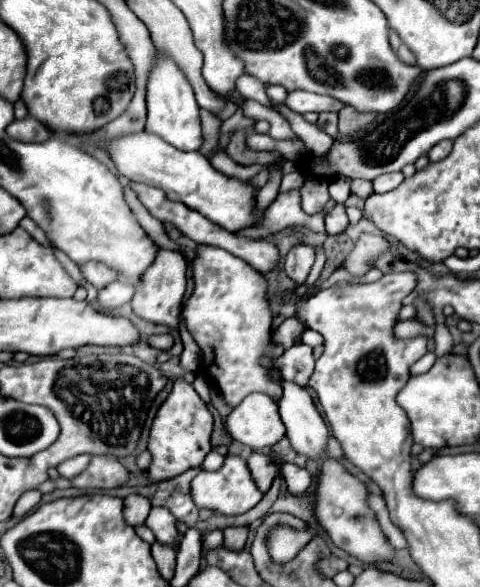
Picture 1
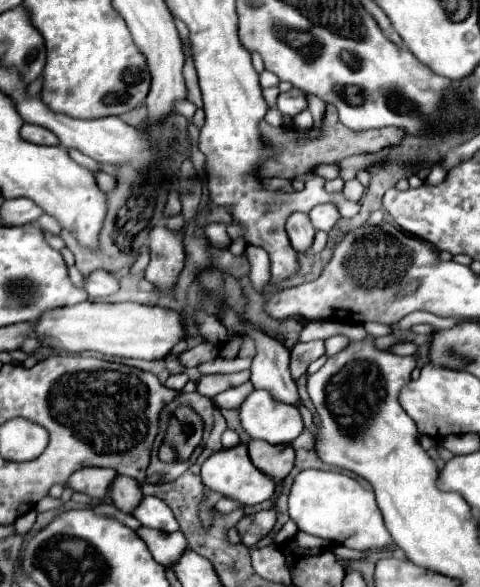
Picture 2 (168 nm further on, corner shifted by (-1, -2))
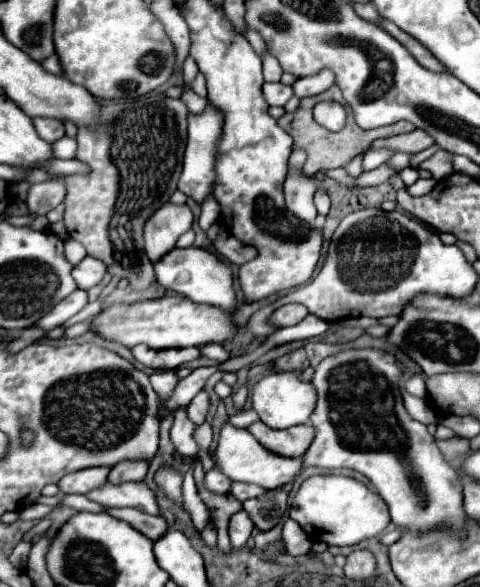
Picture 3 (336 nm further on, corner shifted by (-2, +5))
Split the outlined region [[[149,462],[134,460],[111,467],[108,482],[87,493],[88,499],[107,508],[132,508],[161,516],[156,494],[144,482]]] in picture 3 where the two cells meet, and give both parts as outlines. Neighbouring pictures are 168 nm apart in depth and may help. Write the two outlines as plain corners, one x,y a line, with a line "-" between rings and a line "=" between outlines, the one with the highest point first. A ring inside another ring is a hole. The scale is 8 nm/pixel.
143,460
117,463
117,465
111,467
108,482
112,485
144,482
148,472
148,465
149,462
143,462
=
143,482
112,485
105,483
87,493
88,499
107,508
132,508
148,515
161,516
156,494

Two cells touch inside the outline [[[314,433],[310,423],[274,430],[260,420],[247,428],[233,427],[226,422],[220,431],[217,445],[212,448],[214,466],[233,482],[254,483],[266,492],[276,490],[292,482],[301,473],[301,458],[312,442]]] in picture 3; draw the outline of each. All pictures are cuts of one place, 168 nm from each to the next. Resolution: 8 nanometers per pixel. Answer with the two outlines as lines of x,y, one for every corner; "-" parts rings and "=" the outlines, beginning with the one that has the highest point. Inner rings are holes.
260,420
249,425
247,430
267,451
289,459
302,458
315,433
310,423
274,430
=
226,422
219,435
217,445
212,448
214,466
233,482
254,483
268,492
292,482
301,473
301,468
303,468
301,458
289,459
289,457
282,457
267,451
247,428
233,427

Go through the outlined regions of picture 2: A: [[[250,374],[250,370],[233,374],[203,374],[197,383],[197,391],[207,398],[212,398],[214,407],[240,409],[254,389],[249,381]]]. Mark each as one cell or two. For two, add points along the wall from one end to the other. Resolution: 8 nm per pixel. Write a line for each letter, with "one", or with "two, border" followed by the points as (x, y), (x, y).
A: two, border (248, 381), (246, 380), (242, 384), (229, 387), (211, 397)

